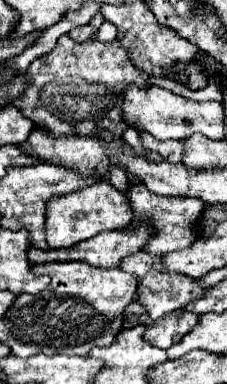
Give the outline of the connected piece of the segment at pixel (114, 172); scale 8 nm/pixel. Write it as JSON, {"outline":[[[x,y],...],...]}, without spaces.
{"outline":[[[112,165],[110,170],[109,182],[111,182],[118,190],[122,191],[127,189],[130,182],[126,172],[117,165]]]}

